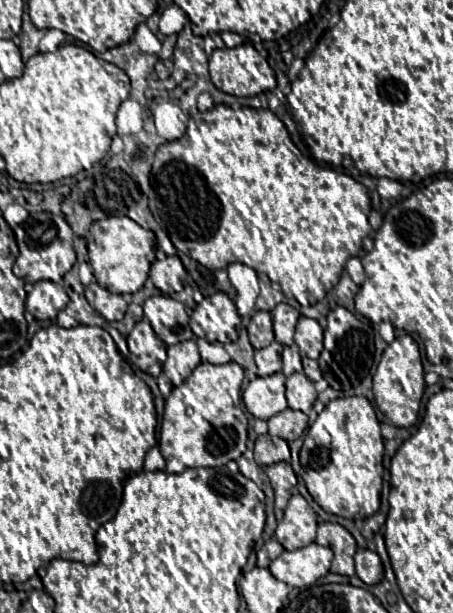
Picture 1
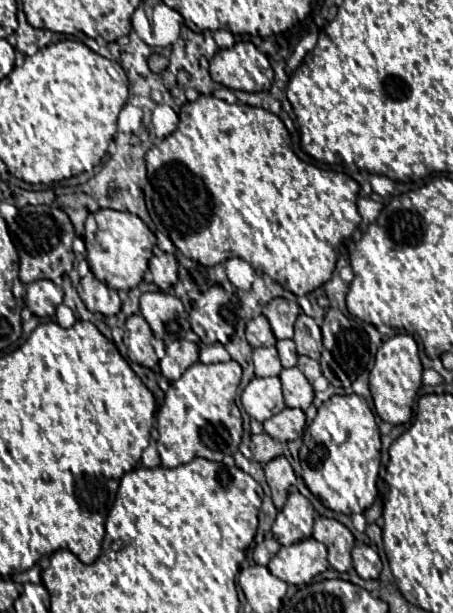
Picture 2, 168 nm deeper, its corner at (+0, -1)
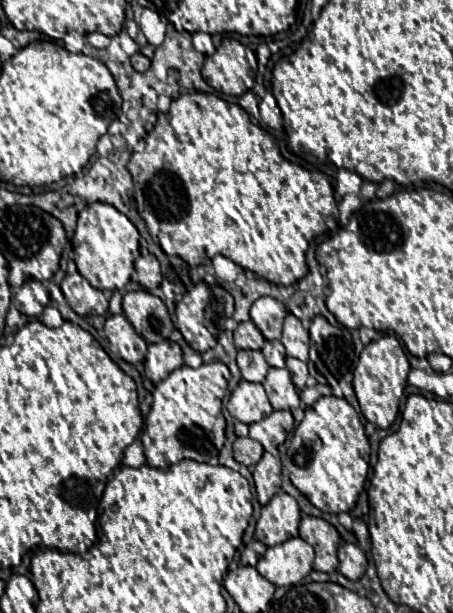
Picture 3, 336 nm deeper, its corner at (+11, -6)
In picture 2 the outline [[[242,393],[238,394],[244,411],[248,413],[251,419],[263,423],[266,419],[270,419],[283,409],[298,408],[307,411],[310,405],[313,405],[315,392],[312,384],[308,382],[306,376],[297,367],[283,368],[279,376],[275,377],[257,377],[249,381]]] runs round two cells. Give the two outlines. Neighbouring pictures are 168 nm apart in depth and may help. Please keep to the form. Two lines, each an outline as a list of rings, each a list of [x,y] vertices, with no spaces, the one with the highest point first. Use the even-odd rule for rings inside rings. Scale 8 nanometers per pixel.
[[[298,366],[283,368],[279,378],[286,407],[307,411],[313,405],[314,389]]]
[[[254,376],[249,382],[238,397],[251,419],[263,423],[286,409],[279,376]]]

